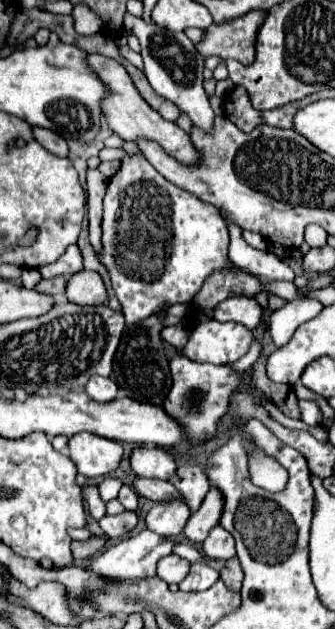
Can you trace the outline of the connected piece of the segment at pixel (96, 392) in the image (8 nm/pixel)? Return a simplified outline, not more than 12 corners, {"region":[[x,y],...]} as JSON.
{"region":[[94,375],[86,393],[108,403],[116,399],[118,387],[112,379]]}

